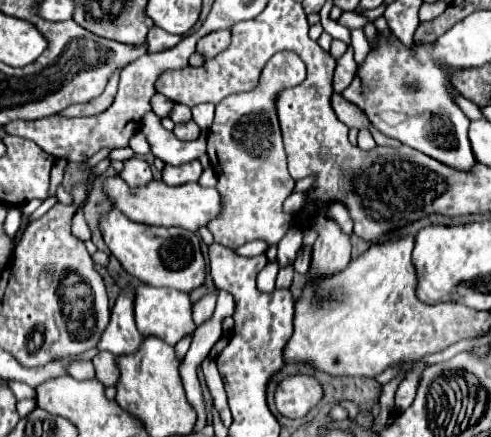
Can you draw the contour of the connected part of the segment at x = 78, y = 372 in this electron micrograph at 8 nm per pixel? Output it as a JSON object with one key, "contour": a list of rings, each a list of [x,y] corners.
{"contour":[[[77,362],[77,364],[71,364],[67,370],[77,380],[89,380],[95,376],[95,368],[91,362]]]}

